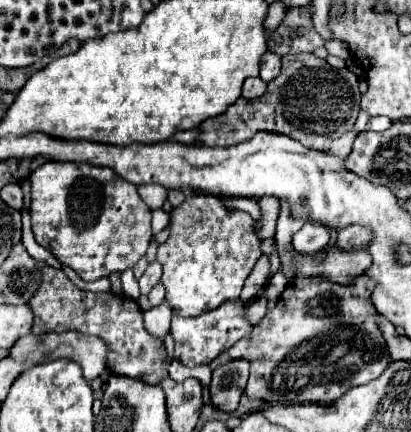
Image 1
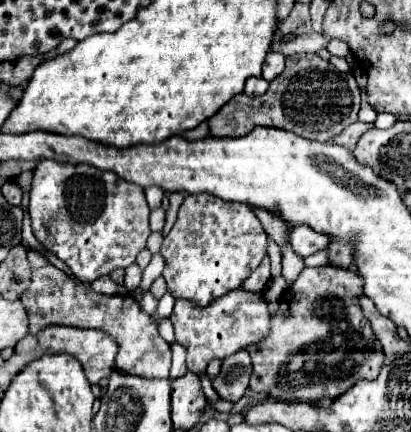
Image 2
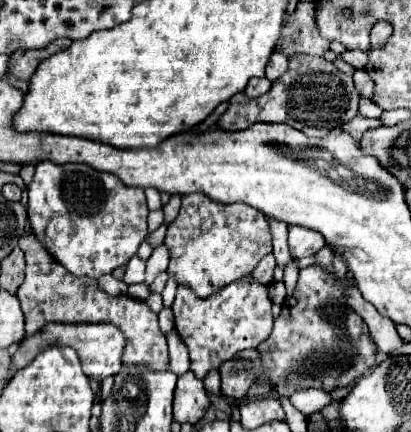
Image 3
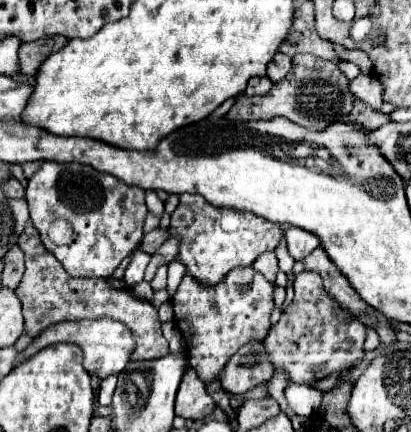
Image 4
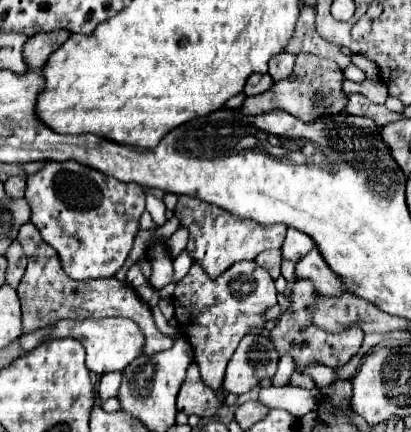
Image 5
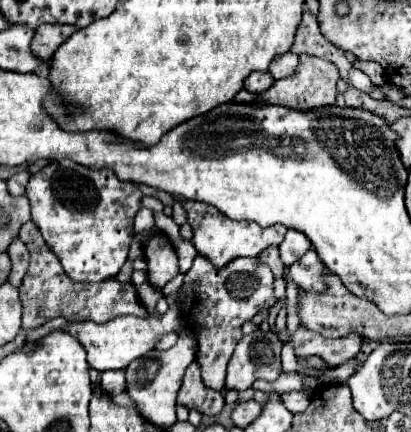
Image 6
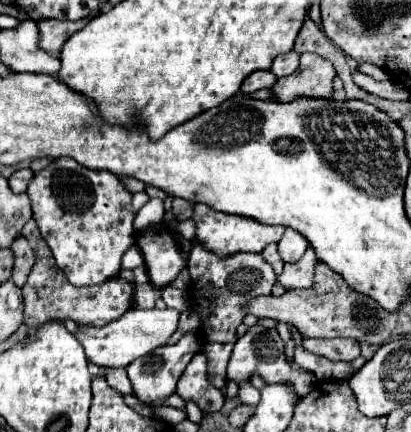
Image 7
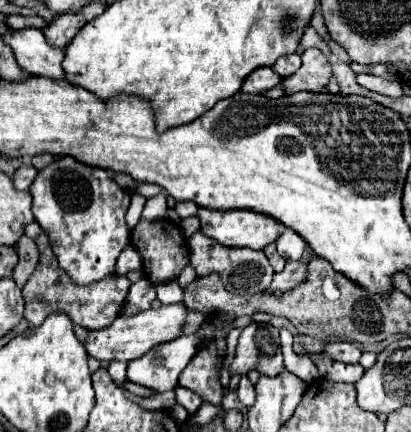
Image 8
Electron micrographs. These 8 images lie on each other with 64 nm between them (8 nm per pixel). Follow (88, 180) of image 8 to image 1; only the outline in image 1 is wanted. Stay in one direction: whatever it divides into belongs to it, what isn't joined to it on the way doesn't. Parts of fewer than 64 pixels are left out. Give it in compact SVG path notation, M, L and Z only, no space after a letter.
M48 162L36 168L30 176L32 184L32 232L42 248L48 248L64 266L72 268L82 280L98 280L112 272L124 272L146 254L152 238L150 208L138 196L136 186L120 178L112 168L76 162Z

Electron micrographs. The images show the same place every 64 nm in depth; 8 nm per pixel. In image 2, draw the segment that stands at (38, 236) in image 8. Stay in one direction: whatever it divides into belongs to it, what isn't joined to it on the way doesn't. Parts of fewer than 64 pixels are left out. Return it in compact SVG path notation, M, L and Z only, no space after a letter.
M28 250L32 264L32 288L22 296L22 304L30 318L30 334L38 334L46 326L74 326L96 328L106 332L118 344L114 360L116 370L142 376L142 378L168 378L170 374L170 346L158 334L158 326L152 322L140 304L128 294L96 294L90 284L70 280L62 270L50 264L36 250Z

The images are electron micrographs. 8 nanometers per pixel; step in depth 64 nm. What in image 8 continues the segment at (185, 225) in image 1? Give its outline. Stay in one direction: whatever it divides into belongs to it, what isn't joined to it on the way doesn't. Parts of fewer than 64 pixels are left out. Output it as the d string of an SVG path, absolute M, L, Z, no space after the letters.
M198 208L196 216L200 218L200 230L226 248L262 250L284 232L280 222L248 210L218 212Z

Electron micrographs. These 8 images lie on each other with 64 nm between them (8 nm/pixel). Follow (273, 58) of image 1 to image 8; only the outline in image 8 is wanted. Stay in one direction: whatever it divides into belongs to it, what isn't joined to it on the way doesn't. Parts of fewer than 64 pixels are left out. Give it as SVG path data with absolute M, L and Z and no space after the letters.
M288 54L288 56L280 56L278 60L276 60L276 64L272 66L272 70L276 70L276 74L280 74L282 78L286 78L286 76L290 76L290 74L294 74L298 68L300 68L300 54Z

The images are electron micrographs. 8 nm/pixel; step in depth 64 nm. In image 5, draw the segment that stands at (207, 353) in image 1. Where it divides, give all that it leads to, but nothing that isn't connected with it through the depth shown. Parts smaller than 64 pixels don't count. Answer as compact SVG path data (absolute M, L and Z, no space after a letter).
M236 262L216 280L204 276L202 268L194 264L190 272L176 284L172 304L178 326L184 336L188 336L192 346L192 360L200 368L202 382L212 390L220 390L226 364L238 348L240 340L250 334L252 328L262 330L266 326L264 314L276 304L276 286L268 272L258 268L256 262Z

